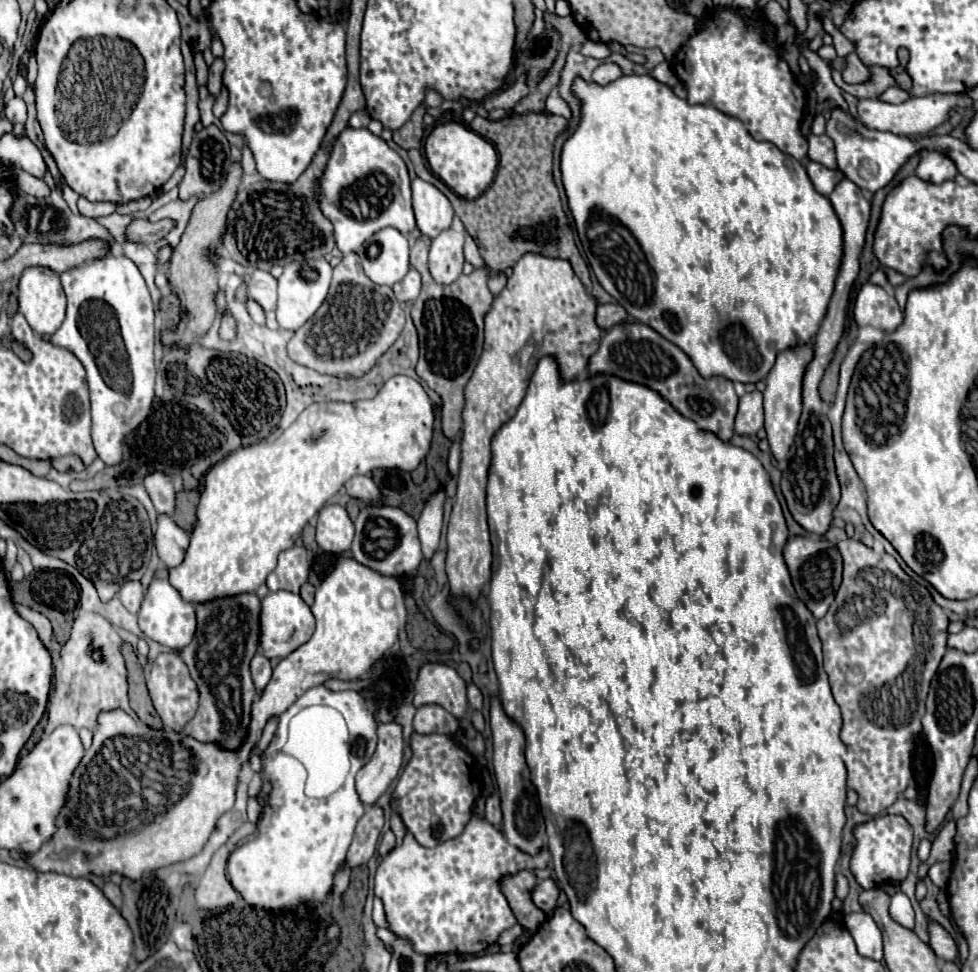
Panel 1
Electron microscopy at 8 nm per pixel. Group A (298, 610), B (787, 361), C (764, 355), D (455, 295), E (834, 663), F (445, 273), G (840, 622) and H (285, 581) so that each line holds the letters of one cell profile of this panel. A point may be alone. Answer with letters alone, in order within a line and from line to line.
A
B
C
D
E G
F
H

